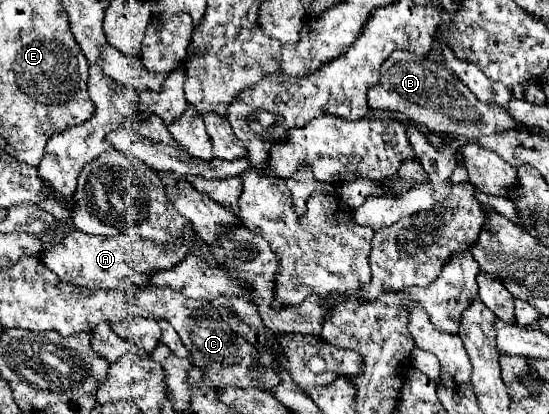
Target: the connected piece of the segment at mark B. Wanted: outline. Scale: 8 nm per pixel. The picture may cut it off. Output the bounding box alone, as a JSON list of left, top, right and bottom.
[368,43,516,143]

